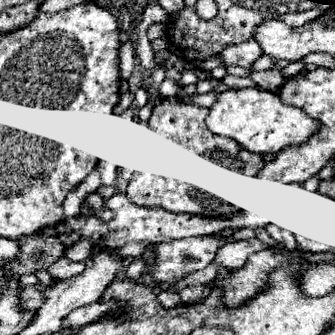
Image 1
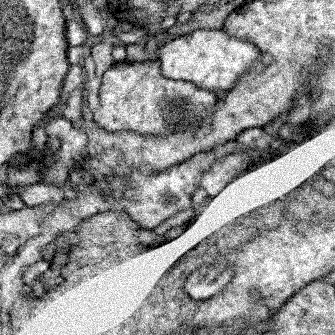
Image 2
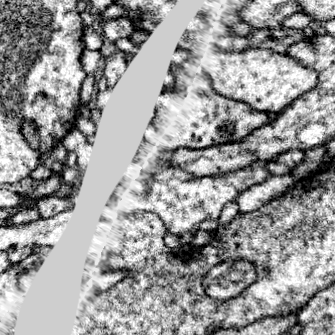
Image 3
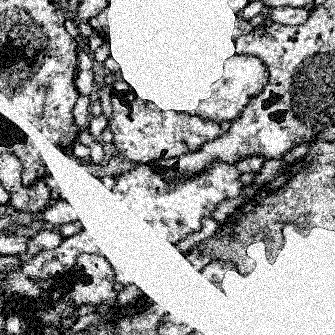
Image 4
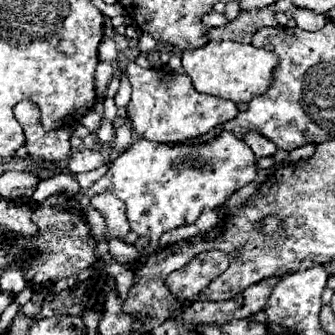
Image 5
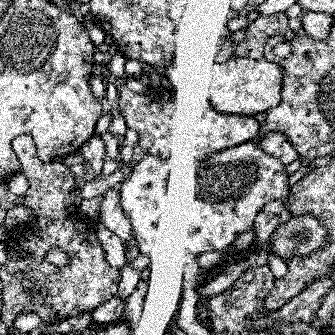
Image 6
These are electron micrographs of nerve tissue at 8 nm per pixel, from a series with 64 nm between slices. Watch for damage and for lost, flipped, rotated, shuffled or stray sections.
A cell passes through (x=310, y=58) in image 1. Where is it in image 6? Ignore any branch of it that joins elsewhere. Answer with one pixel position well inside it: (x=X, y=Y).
(x=317, y=26)

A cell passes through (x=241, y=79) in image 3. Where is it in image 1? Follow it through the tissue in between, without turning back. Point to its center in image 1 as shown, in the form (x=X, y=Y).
(x=257, y=119)

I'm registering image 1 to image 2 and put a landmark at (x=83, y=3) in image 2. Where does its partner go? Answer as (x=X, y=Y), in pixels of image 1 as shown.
(x=138, y=35)

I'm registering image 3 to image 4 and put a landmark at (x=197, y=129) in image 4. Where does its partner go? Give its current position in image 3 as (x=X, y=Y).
(x=243, y=114)

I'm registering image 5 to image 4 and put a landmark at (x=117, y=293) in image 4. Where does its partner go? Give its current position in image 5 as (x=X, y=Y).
(x=133, y=239)

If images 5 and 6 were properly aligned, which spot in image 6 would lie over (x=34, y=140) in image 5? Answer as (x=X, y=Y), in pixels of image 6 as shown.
(x=35, y=173)

